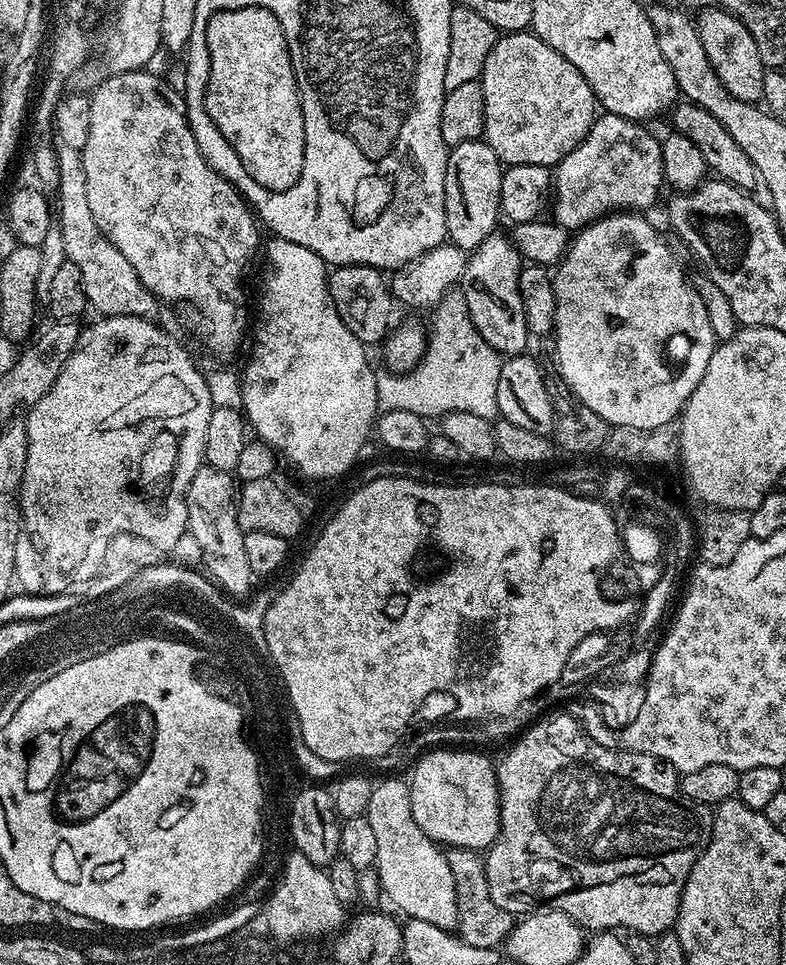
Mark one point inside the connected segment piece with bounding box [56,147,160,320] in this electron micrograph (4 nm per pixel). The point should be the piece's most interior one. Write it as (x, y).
(112, 289)

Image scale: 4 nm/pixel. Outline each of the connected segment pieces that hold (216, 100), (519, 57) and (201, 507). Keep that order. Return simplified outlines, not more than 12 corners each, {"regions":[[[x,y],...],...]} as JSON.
{"regions":[[[270,10],[206,26],[204,105],[246,174],[294,186],[305,122]],[[531,31],[479,79],[501,165],[552,168],[586,138],[594,90]],[[202,466],[184,497],[207,575],[247,597],[254,577],[233,473]]]}

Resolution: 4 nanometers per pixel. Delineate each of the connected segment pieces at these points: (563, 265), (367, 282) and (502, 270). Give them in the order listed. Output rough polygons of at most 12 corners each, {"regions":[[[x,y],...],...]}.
{"regions":[[[647,215],[575,233],[556,364],[610,426],[683,412],[718,343]],[[342,264],[328,274],[346,330],[365,346],[390,331],[394,297],[381,269]],[[507,235],[471,249],[458,288],[505,357],[530,341],[522,257]]]}

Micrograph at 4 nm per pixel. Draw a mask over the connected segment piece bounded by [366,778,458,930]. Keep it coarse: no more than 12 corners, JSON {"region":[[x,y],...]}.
{"region":[[377,779],[374,873],[405,912],[455,929],[454,874],[414,822],[407,779]]}

